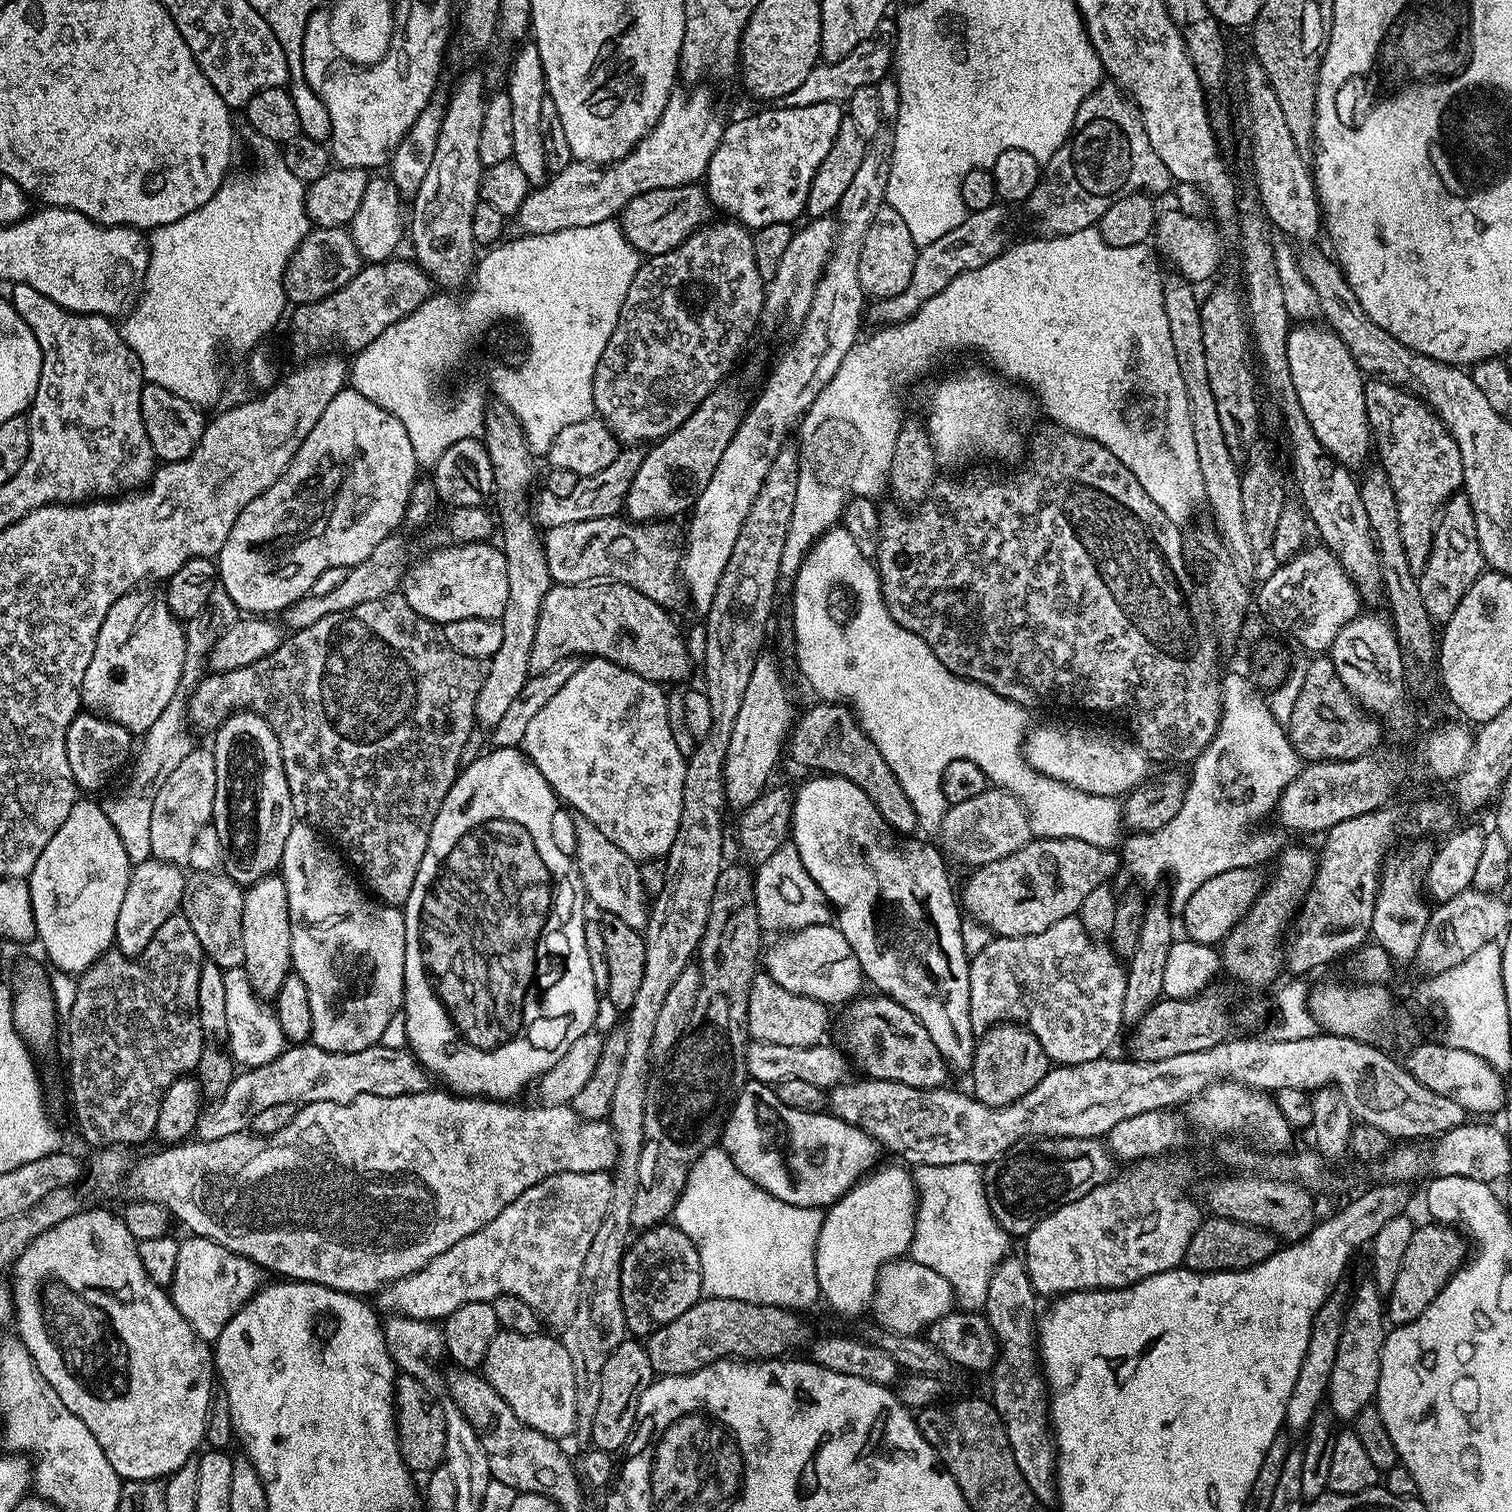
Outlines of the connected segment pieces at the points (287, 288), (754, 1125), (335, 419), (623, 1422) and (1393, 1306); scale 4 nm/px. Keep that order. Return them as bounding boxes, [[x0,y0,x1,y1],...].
[[284,227,362,305],[722,1083,876,1208],[218,390,418,614],[592,1338,654,1450],[1386,1228,1464,1325]]

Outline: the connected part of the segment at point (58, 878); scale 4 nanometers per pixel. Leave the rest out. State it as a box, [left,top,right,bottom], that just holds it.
[27,799,130,970]

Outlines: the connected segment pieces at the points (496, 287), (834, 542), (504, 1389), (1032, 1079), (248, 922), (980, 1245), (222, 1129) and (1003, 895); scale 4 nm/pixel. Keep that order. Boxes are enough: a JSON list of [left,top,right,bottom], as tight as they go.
[[476,219,642,454],[792,526,1008,829],[482,1330,578,1434],[971,1026,1050,1108],[242,878,292,998],[910,1163,1009,1310],[194,1042,426,1140],[963,837,1101,937]]

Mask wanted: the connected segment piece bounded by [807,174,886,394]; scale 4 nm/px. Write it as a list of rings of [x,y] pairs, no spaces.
[[[861,174],[854,182],[850,182],[850,190],[840,199],[836,244],[832,247],[832,256],[828,263],[822,268],[820,281],[813,294],[813,298],[819,298],[832,312],[826,322],[828,345],[818,358],[810,376],[807,386],[809,393],[817,393],[828,380],[834,378],[847,352],[857,343],[856,331],[860,328],[860,315],[863,312],[865,315],[866,312],[866,297],[858,278],[858,262],[862,258],[862,242],[866,238],[866,230],[870,230],[870,222],[885,200],[886,188],[881,177],[879,180],[878,177],[867,174]]]

